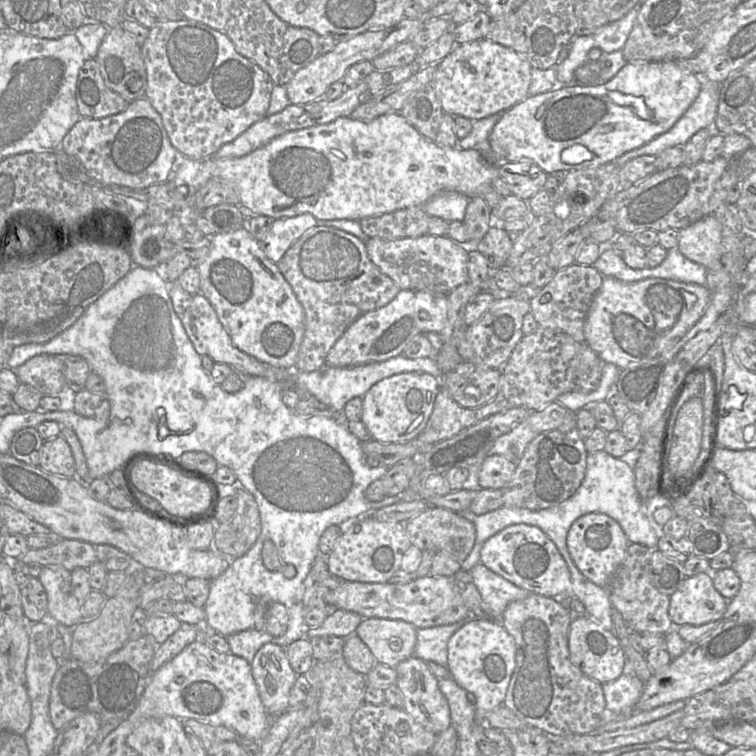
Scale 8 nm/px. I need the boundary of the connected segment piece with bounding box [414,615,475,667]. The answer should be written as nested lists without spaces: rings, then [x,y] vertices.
[[[470,615],[467,619],[458,623],[430,628],[418,628],[414,655],[423,661],[432,661],[443,667],[447,667],[447,645],[450,637],[465,623],[474,618]]]

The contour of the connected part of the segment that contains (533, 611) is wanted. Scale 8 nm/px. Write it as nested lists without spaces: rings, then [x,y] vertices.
[[[530,593],[523,600],[511,602],[500,618],[502,626],[514,638],[516,644],[516,668],[503,706],[529,727],[538,729],[551,738],[594,733],[607,719],[602,685],[586,676],[570,661],[568,633],[573,616],[574,614],[561,601]]]

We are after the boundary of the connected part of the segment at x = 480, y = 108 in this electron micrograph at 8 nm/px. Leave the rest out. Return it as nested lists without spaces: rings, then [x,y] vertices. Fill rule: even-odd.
[[[481,38],[456,44],[437,64],[431,84],[445,114],[475,121],[508,110],[527,98],[532,69],[529,61],[515,50]]]

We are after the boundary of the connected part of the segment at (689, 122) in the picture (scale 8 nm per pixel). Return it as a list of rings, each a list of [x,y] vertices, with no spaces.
[[[704,73],[695,75],[701,83],[700,93],[673,127],[647,144],[617,157],[613,160],[616,164],[623,166],[630,159],[644,155],[657,156],[667,148],[684,145],[694,134],[704,128],[713,129],[721,83],[708,79]]]

